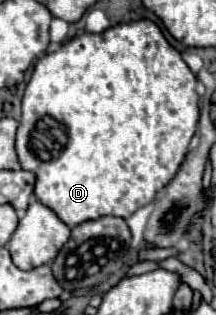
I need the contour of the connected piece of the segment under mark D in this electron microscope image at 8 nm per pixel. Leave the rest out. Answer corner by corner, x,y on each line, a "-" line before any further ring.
148,19
132,21
132,23
118,23
102,33
82,33
70,41
66,41
58,51
48,53
46,57
38,59
34,65
34,73
26,85
24,99
22,99
22,119
16,133
16,153
20,159
22,169
28,169
36,175
34,195
40,203
50,207
68,227
80,225
82,221
100,219
106,215
116,217
130,217
138,207
144,207
154,201
158,189
162,189
178,171
178,165
184,161
188,151
188,143
198,127
198,93
196,93
196,77
180,57
180,53
166,41
160,27

